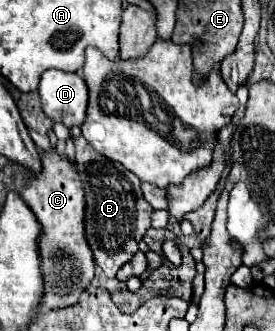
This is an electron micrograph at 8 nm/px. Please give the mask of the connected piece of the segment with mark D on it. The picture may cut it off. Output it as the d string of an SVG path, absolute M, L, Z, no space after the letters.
M48 69L40 77L40 103L48 119L64 123L68 129L80 127L86 119L88 89L78 73Z

